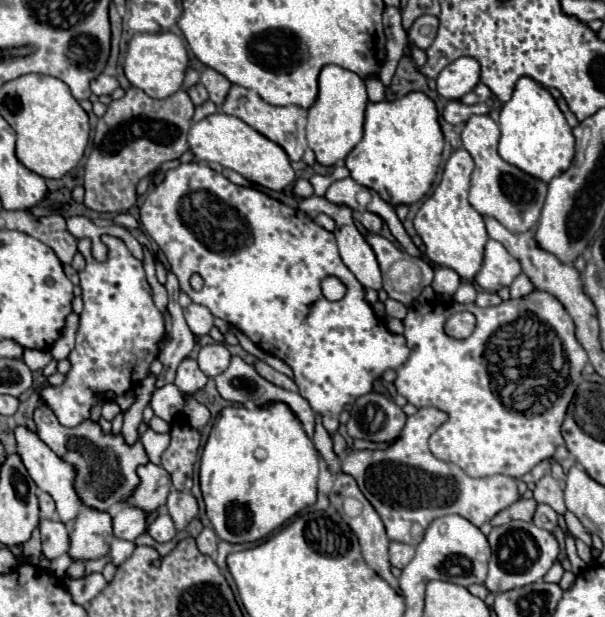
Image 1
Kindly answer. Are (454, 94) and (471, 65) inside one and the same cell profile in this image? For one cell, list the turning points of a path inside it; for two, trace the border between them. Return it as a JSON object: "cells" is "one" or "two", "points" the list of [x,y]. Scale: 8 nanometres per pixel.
{"cells":"one","points":[[463,86]]}

